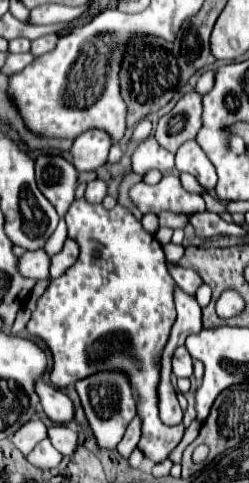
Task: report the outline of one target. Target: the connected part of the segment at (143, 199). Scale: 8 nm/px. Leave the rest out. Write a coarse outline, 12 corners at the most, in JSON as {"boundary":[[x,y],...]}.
{"boundary":[[177,175],[129,189],[135,207],[159,215],[205,211],[201,195],[183,191]]}

